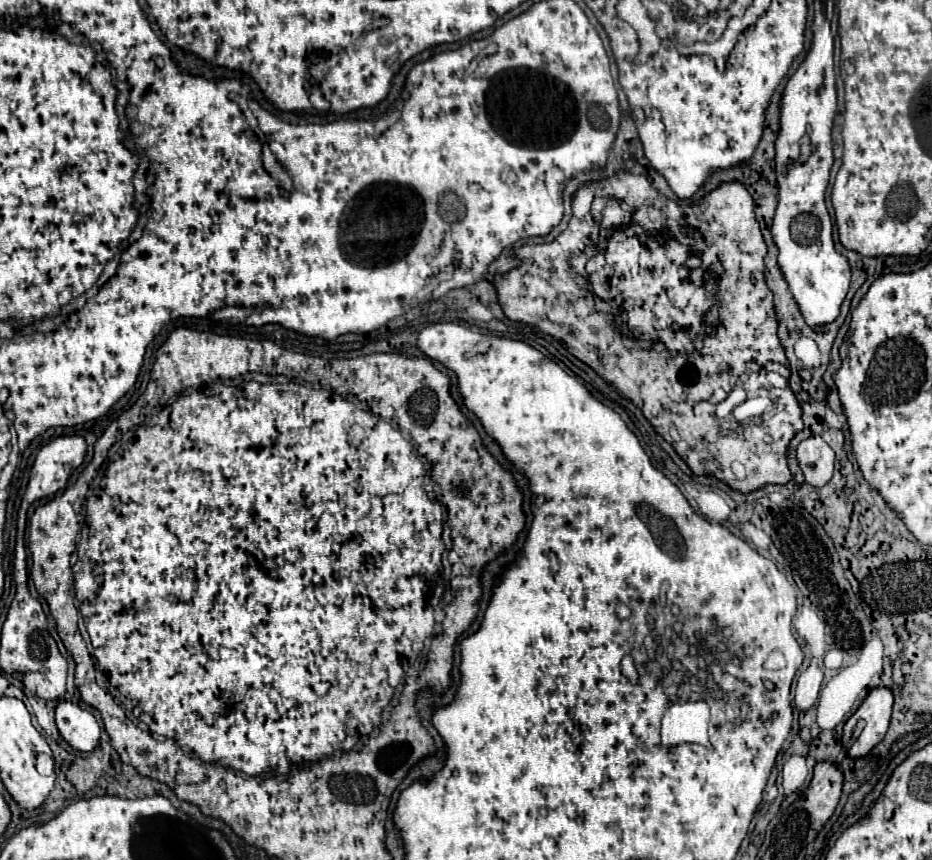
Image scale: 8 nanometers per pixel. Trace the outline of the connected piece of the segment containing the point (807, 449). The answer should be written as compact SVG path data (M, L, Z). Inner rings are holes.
M810 436L796 450L800 468L806 482L812 486L824 486L834 474L834 450L822 440L822 436Z

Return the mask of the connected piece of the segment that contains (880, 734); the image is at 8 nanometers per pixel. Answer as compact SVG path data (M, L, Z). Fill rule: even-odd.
M876 688L866 696L860 708L848 718L842 736L842 748L850 758L862 758L876 744L882 742L888 730L892 704L894 704L892 692L888 688ZM860 720L864 722L864 728L858 736L854 736L854 728Z

